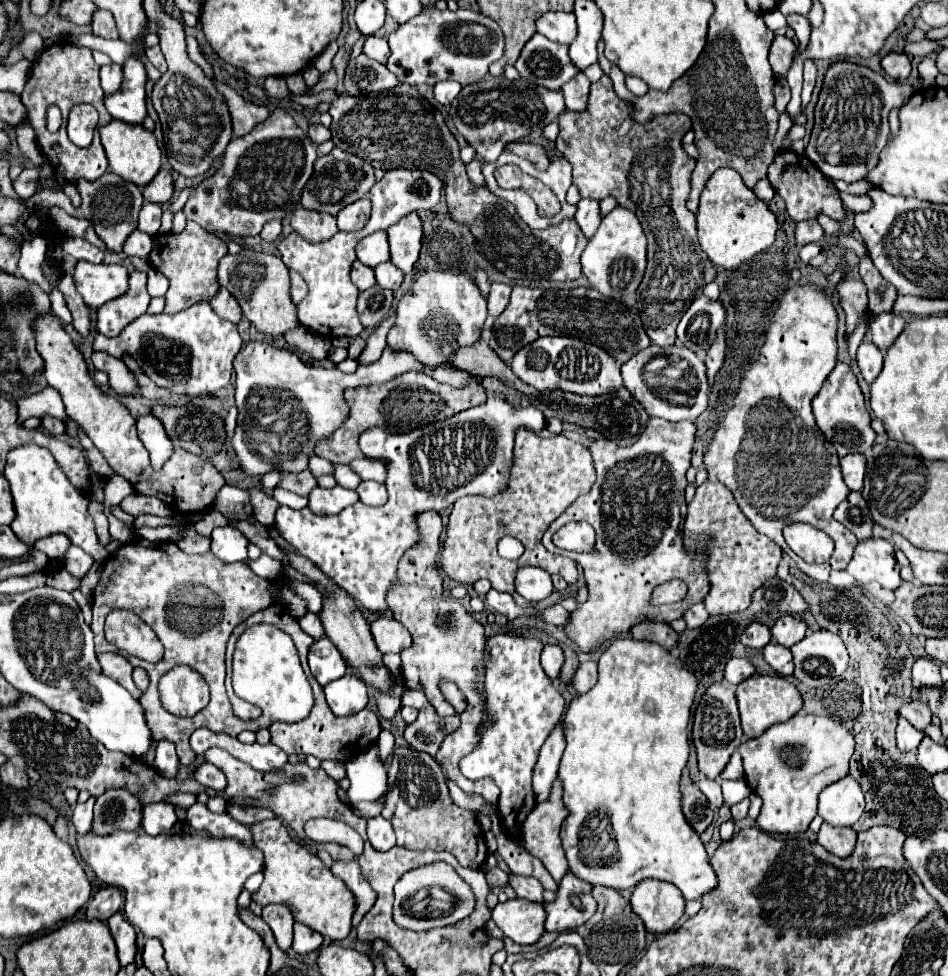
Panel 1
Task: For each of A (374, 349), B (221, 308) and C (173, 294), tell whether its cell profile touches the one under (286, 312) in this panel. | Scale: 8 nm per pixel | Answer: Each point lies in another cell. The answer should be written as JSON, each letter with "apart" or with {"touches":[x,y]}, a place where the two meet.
{"A":"apart","B":{"touches":[234,297]},"C":{"touches":[216,269]}}

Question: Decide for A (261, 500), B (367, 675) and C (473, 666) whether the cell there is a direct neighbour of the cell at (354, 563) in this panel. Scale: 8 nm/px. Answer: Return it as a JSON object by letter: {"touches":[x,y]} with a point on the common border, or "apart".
{"A":{"touches":[275,515]},"B":{"touches":[330,578]},"C":{"touches":[408,549]}}

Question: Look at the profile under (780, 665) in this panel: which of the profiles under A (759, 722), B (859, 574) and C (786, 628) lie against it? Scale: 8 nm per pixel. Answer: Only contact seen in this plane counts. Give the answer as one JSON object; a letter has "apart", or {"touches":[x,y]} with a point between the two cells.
{"A":{"touches":[780,675]},"B":"apart","C":{"touches":[780,644]}}

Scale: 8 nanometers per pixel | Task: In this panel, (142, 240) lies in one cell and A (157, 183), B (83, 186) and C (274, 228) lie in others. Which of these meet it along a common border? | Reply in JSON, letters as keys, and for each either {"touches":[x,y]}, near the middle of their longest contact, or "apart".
{"A":"apart","B":{"touches":[127,237]},"C":"apart"}

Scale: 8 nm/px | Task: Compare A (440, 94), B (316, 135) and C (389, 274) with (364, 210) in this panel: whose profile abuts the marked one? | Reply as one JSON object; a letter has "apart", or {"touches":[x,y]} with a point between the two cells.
{"A":"apart","B":"apart","C":"apart"}

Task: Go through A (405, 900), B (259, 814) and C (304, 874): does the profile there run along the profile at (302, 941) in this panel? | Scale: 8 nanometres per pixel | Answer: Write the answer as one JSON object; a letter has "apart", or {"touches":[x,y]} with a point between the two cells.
{"A":"apart","B":"apart","C":{"touches":[312,929]}}

